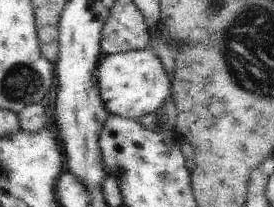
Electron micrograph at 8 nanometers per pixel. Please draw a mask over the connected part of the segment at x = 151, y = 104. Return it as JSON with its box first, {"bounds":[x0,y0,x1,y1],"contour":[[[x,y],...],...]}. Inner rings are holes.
{"bounds":[98,48,173,119],"contour":[[[150,48],[102,55],[98,62],[98,86],[100,98],[109,114],[127,119],[144,118],[164,106],[173,94],[170,76],[160,58]]]}

